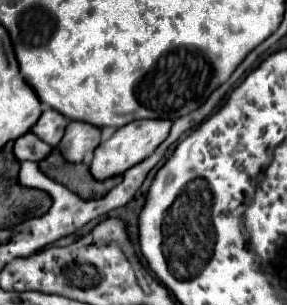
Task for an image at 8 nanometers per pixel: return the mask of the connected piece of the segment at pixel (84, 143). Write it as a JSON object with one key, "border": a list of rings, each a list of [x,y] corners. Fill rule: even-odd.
{"border":[[[72,120],[66,126],[66,134],[58,148],[62,150],[68,162],[84,162],[90,152],[100,144],[100,128],[88,122]]]}

